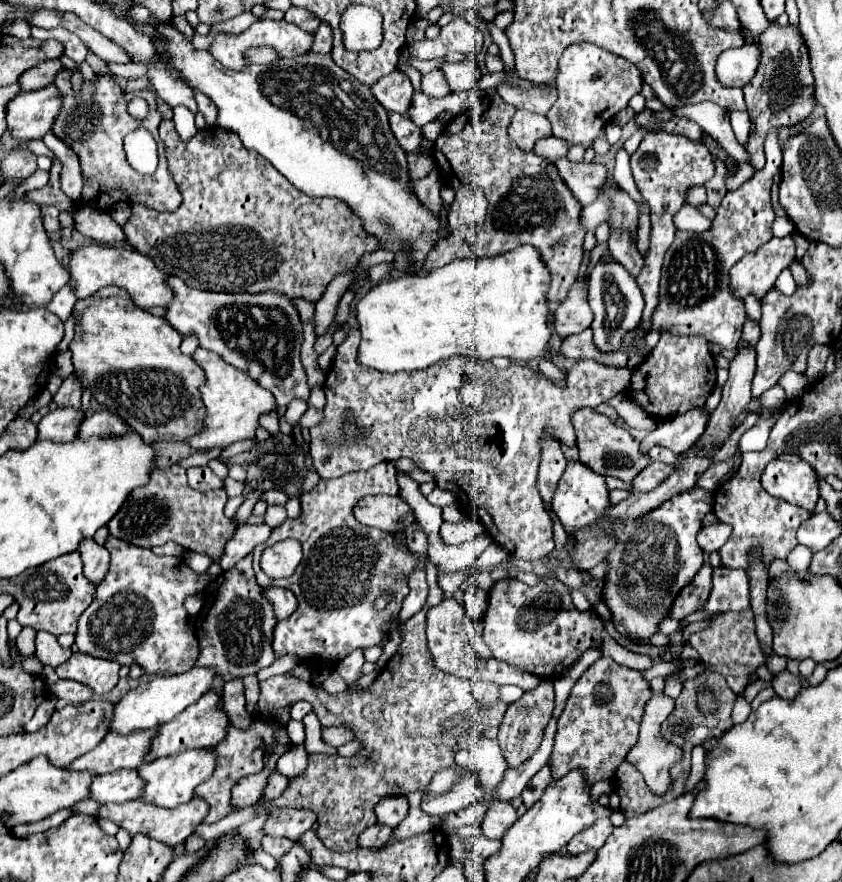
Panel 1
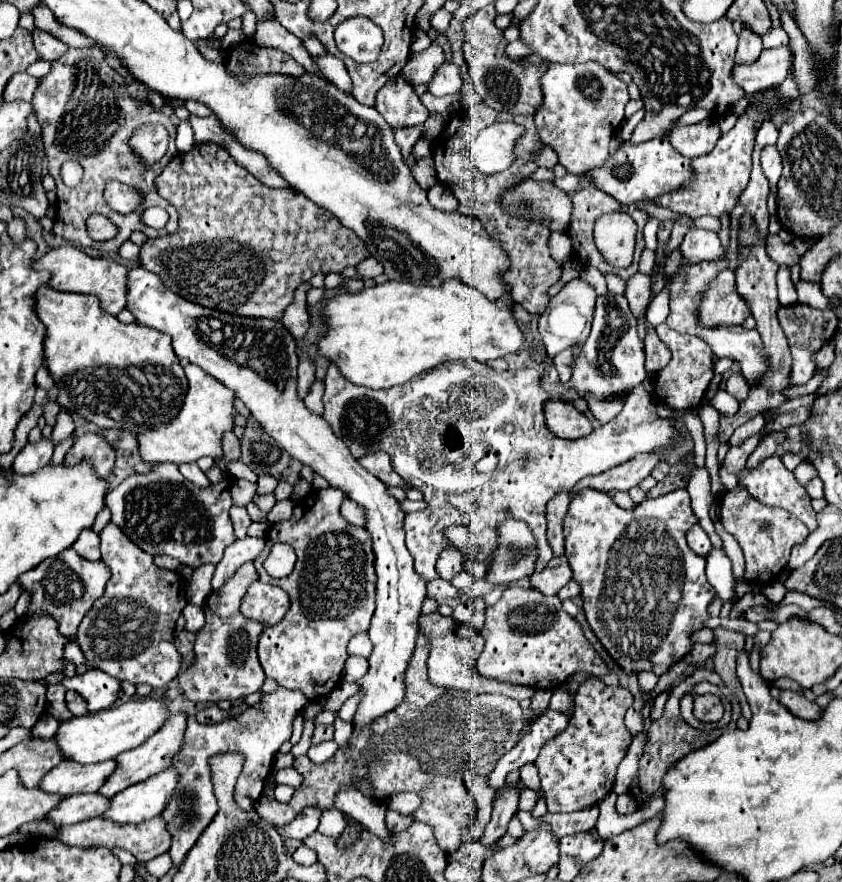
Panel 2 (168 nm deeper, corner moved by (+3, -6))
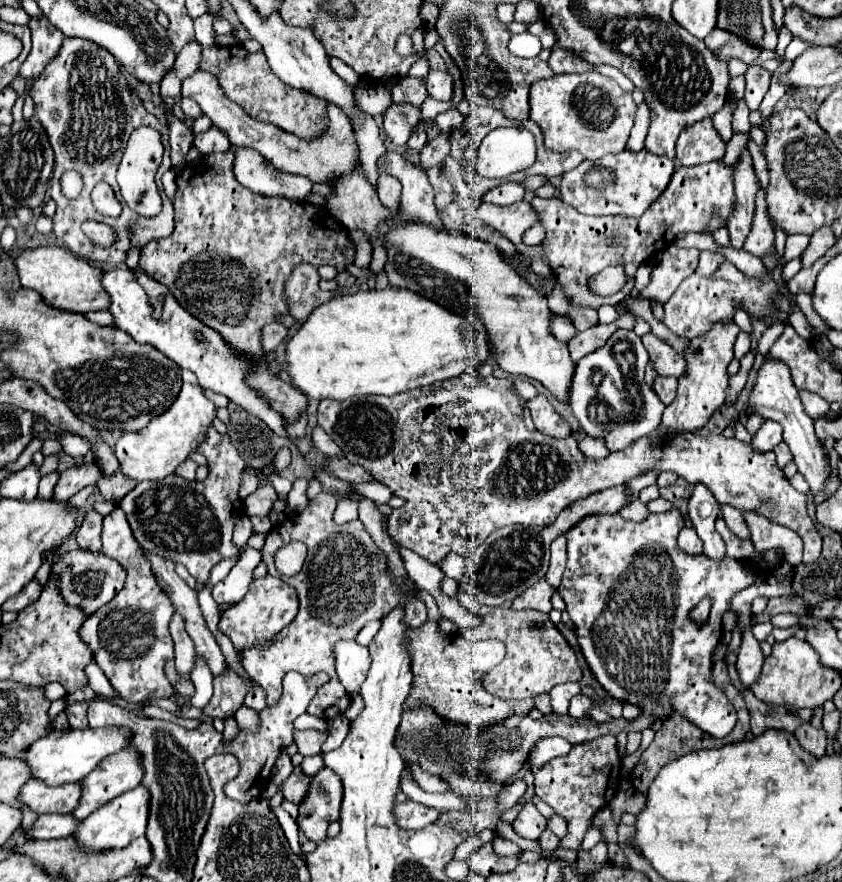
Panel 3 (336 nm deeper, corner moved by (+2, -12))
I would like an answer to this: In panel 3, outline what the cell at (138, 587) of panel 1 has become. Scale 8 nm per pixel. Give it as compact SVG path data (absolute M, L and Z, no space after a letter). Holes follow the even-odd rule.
M114 508L104 518L102 552L112 560L126 560L126 584L122 592L118 592L106 606L96 610L82 624L82 642L88 644L96 664L102 668L122 700L130 704L142 704L148 698L168 698L172 696L172 686L166 680L164 664L166 660L174 658L174 644L168 632L170 618L174 616L174 606L160 590L150 562L144 558L120 508Z

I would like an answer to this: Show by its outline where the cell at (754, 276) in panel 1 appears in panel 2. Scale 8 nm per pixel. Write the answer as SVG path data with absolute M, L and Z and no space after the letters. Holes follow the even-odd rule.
M721 270L703 290L701 304L697 308L697 320L701 326L741 326L749 316L745 302L737 298L735 272Z

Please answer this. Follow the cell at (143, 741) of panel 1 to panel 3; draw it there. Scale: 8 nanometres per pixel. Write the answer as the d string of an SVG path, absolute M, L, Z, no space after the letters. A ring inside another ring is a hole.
M28 780L20 792L20 800L26 802L38 814L64 814L74 812L82 798L82 784L62 784L50 788L42 780Z

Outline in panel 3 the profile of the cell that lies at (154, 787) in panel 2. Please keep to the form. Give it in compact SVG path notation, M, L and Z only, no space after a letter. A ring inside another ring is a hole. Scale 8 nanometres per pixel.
M138 786L130 792L124 792L98 808L98 812L92 812L86 820L78 824L76 838L82 846L88 850L112 850L112 848L124 848L138 836L144 836L146 832L146 820L150 814L150 790Z

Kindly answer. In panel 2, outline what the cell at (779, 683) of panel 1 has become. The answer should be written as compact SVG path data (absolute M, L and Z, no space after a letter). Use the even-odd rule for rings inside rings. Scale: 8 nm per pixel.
M783 690L783 692L781 692L779 702L781 702L791 714L795 714L797 718L803 718L803 720L819 720L821 714L823 714L823 708L821 708L819 704L809 702L805 696L795 694L795 692L789 692L789 690Z

